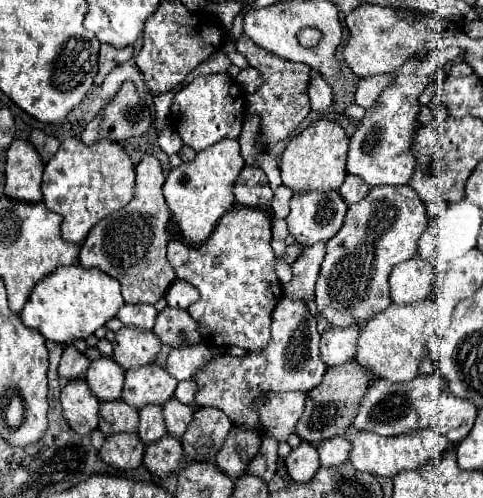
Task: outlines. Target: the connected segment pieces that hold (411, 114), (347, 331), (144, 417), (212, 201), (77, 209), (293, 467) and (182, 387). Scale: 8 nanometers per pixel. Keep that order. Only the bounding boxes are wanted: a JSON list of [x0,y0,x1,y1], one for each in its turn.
[[347,48,461,186],[321,324,361,366],[137,404,167,444],[163,140,245,246],[41,136,135,244],[285,440,321,482],[175,380,199,404]]

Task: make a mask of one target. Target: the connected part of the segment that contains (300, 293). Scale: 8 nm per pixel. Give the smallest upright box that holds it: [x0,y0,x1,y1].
[285,242,325,302]

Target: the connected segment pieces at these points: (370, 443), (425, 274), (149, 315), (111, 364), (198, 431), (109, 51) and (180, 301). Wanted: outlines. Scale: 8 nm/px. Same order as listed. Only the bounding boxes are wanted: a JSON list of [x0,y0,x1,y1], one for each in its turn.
[[349,430,451,476],[389,256,433,304],[117,304,157,328],[87,356,125,400],[181,408,231,462],[95,44,133,86],[165,280,199,308]]

